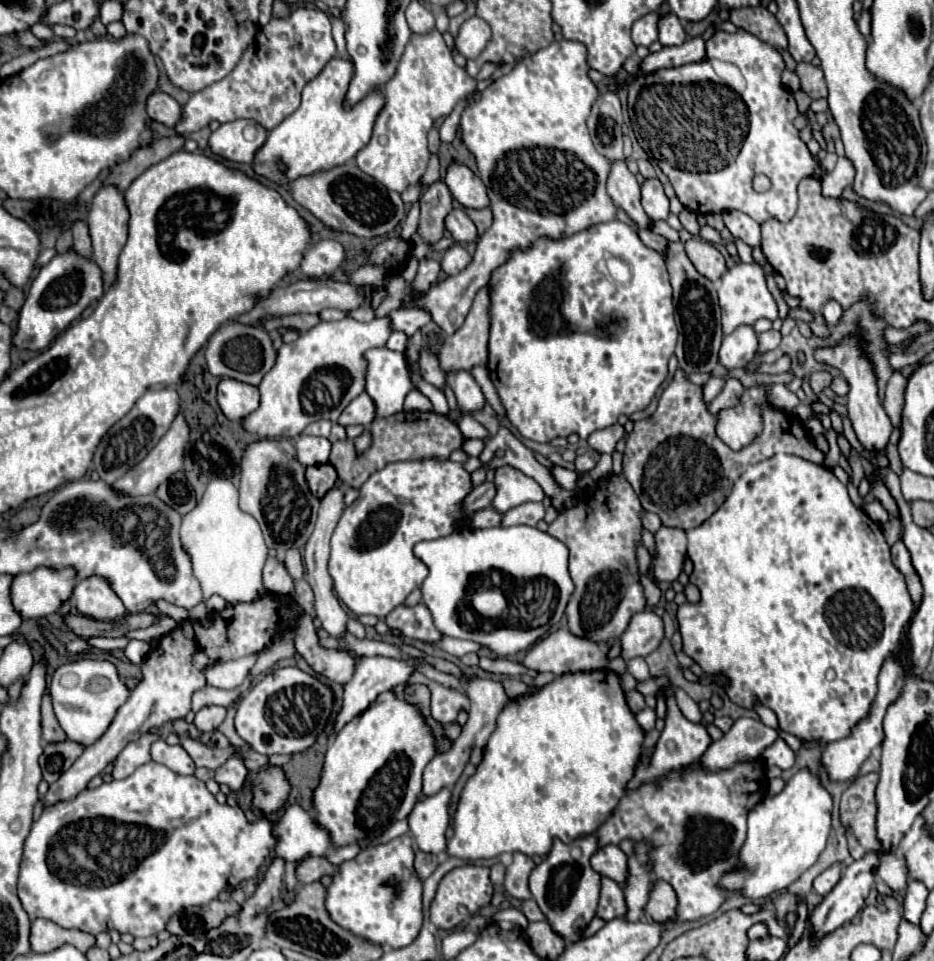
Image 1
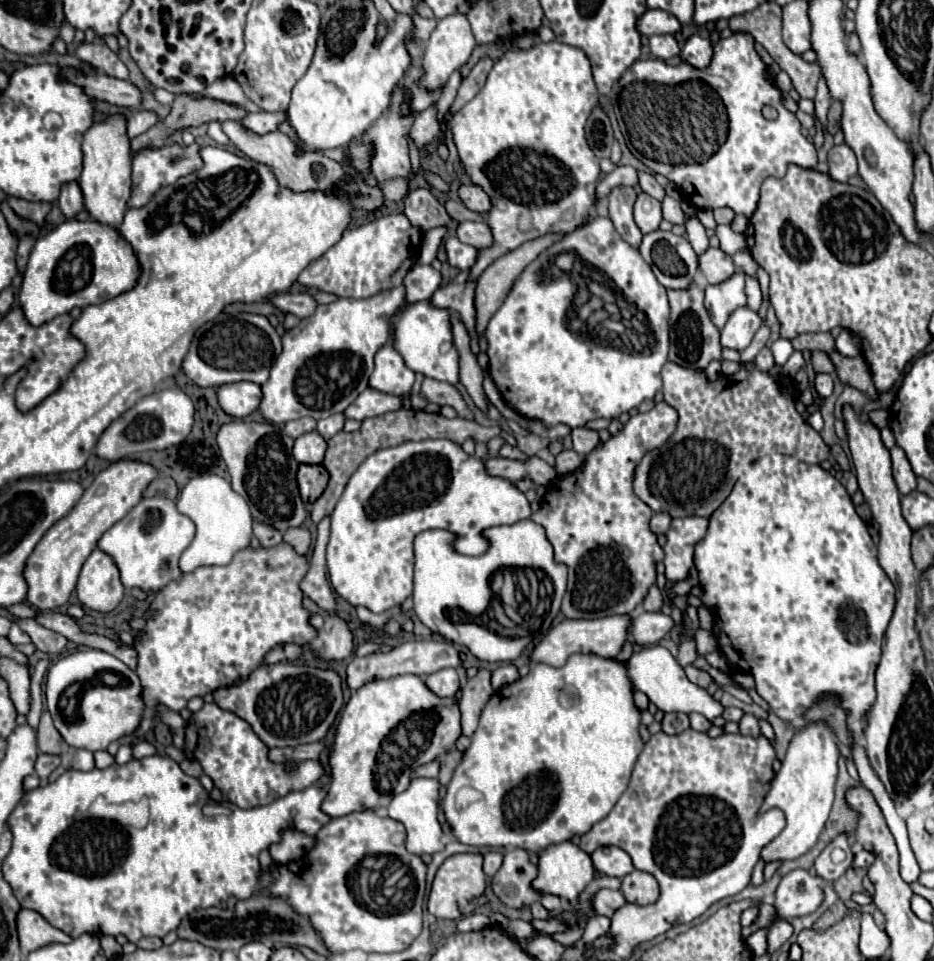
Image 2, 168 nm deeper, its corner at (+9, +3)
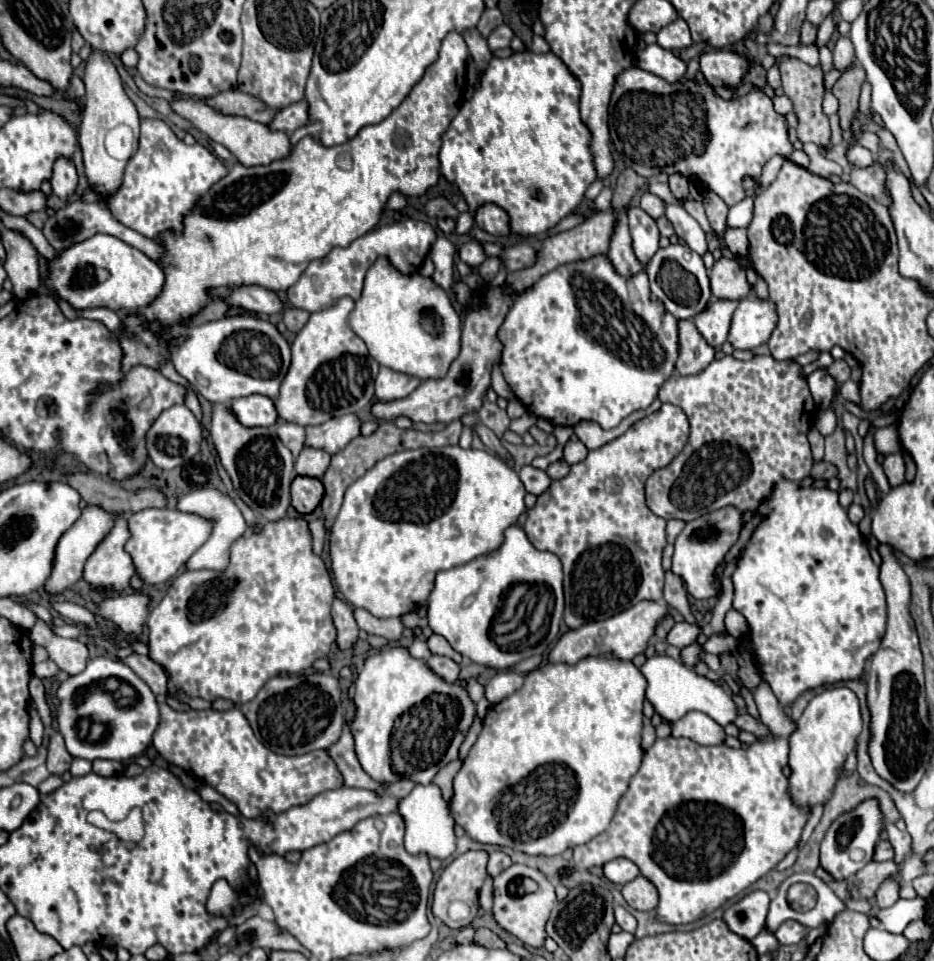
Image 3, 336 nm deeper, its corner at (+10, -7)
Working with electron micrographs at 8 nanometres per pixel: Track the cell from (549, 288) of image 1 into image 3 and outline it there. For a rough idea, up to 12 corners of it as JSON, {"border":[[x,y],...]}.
{"border":[[545,273],[501,371],[553,425],[613,429],[677,361],[647,273]]}

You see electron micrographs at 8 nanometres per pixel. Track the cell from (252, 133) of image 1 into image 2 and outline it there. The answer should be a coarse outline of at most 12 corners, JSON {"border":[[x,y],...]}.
{"border":[[248,113],[240,123],[256,135],[272,133],[286,113]]}

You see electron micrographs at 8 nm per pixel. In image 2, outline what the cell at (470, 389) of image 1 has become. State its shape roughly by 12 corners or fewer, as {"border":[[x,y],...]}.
{"border":[[420,301],[392,315],[412,371],[460,381],[450,311]]}

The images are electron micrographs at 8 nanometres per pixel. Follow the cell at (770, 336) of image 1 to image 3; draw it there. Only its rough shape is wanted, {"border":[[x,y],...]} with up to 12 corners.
{"border":[[691,319],[679,321],[675,369],[697,375],[715,359]]}

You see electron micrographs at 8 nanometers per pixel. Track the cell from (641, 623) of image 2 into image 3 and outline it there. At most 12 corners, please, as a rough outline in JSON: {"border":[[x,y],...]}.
{"border":[[683,621],[667,635],[667,643],[685,649],[697,641],[701,627]]}

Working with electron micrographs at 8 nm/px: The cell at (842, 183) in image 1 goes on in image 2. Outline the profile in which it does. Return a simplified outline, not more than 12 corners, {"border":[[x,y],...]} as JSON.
{"border":[[848,145],[828,151],[828,175],[846,183],[856,173],[856,157]]}

